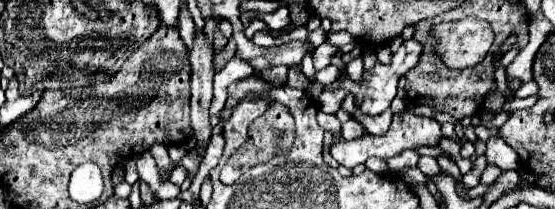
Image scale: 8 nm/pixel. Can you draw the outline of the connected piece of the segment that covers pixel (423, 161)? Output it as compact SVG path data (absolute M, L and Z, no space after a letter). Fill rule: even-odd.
M421 156L417 167L425 173L425 175L433 177L438 174L445 173L438 165L437 159L430 156Z

